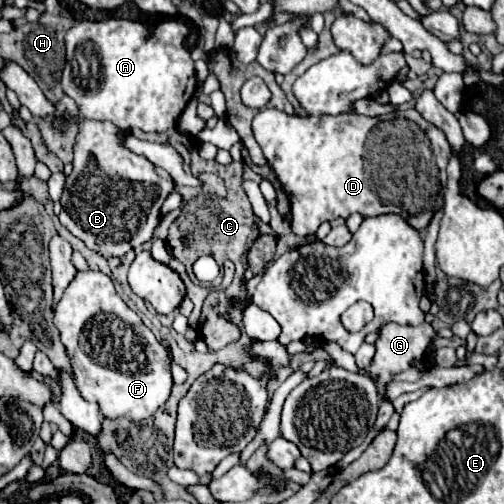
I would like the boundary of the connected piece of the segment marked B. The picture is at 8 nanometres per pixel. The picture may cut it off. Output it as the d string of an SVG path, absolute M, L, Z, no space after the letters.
M79 121L73 171L61 195L61 225L105 259L123 257L127 251L153 239L153 231L165 217L161 213L163 199L175 187L171 175L141 155L127 151L119 143L119 135L125 135L125 131L113 123Z

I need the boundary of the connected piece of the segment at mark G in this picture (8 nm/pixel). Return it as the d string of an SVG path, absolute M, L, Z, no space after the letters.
M385 323L381 329L379 329L379 337L375 341L375 347L377 347L377 353L369 365L369 373L371 377L375 379L375 385L377 385L377 391L379 391L379 415L377 415L377 421L375 421L375 427L381 431L385 429L389 417L395 413L395 407L389 399L385 399L385 387L393 381L393 375L397 373L403 373L407 371L409 367L413 367L417 361L423 361L423 355L425 355L425 349L431 341L431 337L435 335L433 327L429 323L421 323L417 327L411 327L411 325L397 325L397 323Z

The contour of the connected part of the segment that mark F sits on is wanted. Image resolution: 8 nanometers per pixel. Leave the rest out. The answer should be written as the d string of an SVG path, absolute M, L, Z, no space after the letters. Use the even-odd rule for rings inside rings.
M77 273L55 307L55 327L69 351L81 397L99 403L103 417L143 421L167 401L173 379L165 347L117 295L107 275ZM135 351L139 351L139 361Z

